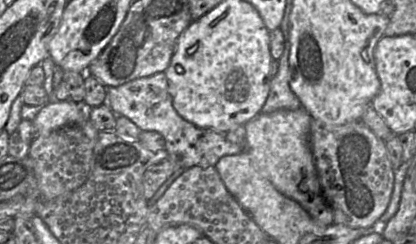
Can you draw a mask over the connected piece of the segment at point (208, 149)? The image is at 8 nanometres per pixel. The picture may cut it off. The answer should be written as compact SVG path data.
M165 72L138 78L120 86L107 87L107 104L117 116L125 116L142 131L155 131L161 134L165 140L165 150L169 155L168 159L176 166L176 171L147 201L148 207L158 201L185 169L194 166L215 166L221 157L245 151L245 142L243 144L231 143L225 138L224 134L209 128L197 127L183 119L172 105Z

